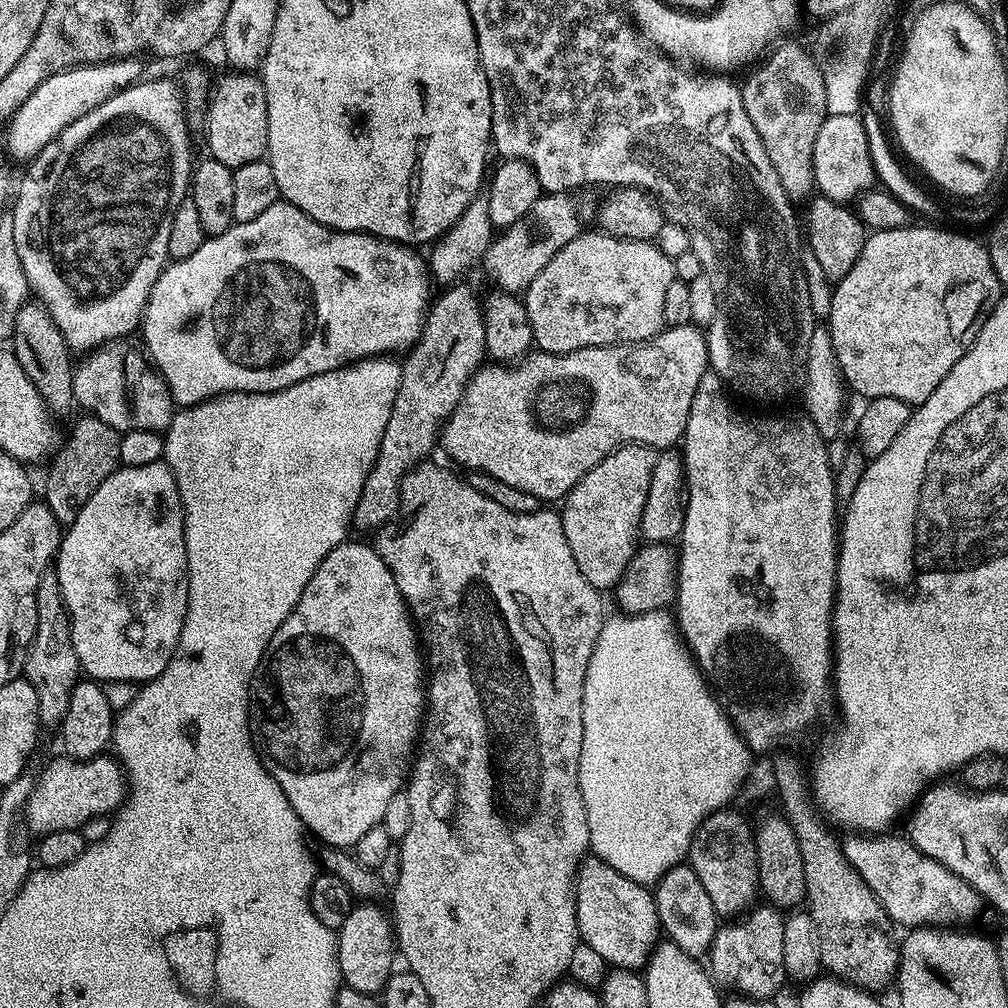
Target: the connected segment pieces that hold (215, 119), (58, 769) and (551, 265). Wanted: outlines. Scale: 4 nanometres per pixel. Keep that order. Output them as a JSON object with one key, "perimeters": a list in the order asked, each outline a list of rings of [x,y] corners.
{"perimeters":[[[[233,71],[232,76],[224,76],[216,84],[216,89],[212,92],[212,101],[208,104],[208,152],[207,155],[213,160],[222,162],[230,169],[238,169],[242,166],[246,166],[250,162],[255,160],[265,159],[266,153],[268,151],[268,115],[266,114],[266,90],[264,89],[263,79],[256,74],[243,74],[238,71]]],[[[101,754],[92,760],[74,760],[71,758],[59,758],[52,760],[44,768],[44,773],[35,777],[32,785],[32,793],[22,813],[23,823],[28,823],[27,831],[33,832],[36,838],[50,834],[54,830],[79,830],[90,818],[106,816],[115,813],[124,803],[126,795],[126,777],[121,765],[111,755]]],[[[603,230],[581,231],[530,282],[522,299],[530,318],[532,339],[542,352],[577,352],[583,348],[604,348],[607,344],[641,344],[664,331],[662,306],[670,282],[676,279],[673,257],[647,240],[623,240]]]]}

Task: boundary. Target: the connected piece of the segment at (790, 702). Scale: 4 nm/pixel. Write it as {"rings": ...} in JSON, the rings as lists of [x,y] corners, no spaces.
{"rings":[[[709,370],[702,374],[702,382],[698,382],[698,390],[694,390],[694,402],[690,402],[690,418],[686,422],[684,439],[682,441],[682,459],[684,461],[684,479],[686,481],[686,507],[684,510],[684,525],[680,531],[678,540],[678,559],[680,561],[680,574],[676,582],[676,602],[675,619],[682,631],[685,643],[688,645],[695,661],[700,666],[709,685],[717,693],[723,696],[724,711],[728,713],[736,731],[744,737],[745,744],[753,753],[764,752],[779,736],[784,736],[787,732],[792,732],[795,728],[800,728],[804,724],[804,719],[812,712],[812,707],[830,692],[830,677],[834,672],[834,641],[832,639],[832,606],[836,595],[836,557],[838,555],[838,505],[836,503],[836,482],[834,473],[829,462],[827,462],[827,452],[829,445],[818,434],[818,426],[810,422],[807,414],[800,416],[747,416],[744,412],[739,412],[730,401],[724,397],[726,385],[715,372]]]}

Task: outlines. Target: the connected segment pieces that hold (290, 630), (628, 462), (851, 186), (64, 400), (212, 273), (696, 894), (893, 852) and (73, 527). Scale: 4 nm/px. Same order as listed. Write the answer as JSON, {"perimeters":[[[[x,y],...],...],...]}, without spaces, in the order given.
{"perimeters":[[[[340,544],[314,570],[306,590],[302,590],[302,598],[294,606],[294,610],[264,647],[260,665],[252,675],[252,683],[248,694],[248,715],[254,747],[260,753],[264,762],[264,769],[282,786],[286,798],[290,798],[290,806],[298,814],[305,829],[312,832],[324,843],[333,848],[351,849],[376,824],[383,824],[386,806],[394,794],[398,794],[405,787],[406,777],[410,772],[410,765],[414,760],[414,749],[418,744],[418,737],[422,732],[422,721],[426,716],[426,664],[422,659],[422,644],[414,627],[414,621],[405,604],[402,594],[398,590],[398,582],[394,582],[394,574],[382,562],[375,547],[368,544]]],[[[626,444],[611,452],[568,491],[560,521],[582,578],[601,590],[615,589],[638,547],[642,506],[650,490],[658,452],[646,444]]],[[[828,115],[822,122],[818,138],[814,138],[814,178],[819,195],[837,202],[855,201],[877,183],[870,146],[866,142],[866,130],[859,115]]],[[[26,302],[22,310],[18,310],[16,328],[10,337],[11,351],[16,353],[22,370],[26,370],[26,378],[34,382],[45,409],[53,417],[64,416],[74,408],[72,395],[72,376],[74,361],[72,362],[68,344],[62,338],[60,331],[49,314],[38,302]]],[[[281,198],[281,199],[279,199],[279,200],[277,200],[277,202],[276,202],[276,204],[275,204],[275,205],[274,205],[274,206],[269,206],[269,208],[268,208],[268,209],[266,209],[266,210],[265,210],[265,212],[264,212],[264,213],[263,213],[263,214],[258,214],[258,218],[254,218],[254,219],[253,219],[253,220],[251,220],[251,221],[250,221],[250,222],[242,222],[242,223],[241,223],[241,224],[237,224],[237,223],[233,223],[233,225],[232,225],[232,227],[231,227],[231,228],[227,228],[227,229],[226,229],[226,230],[225,230],[225,232],[223,232],[223,233],[222,233],[222,234],[218,234],[218,235],[217,235],[217,236],[208,236],[208,237],[207,237],[207,239],[205,239],[205,241],[204,241],[204,244],[203,244],[203,245],[202,245],[202,246],[198,246],[198,250],[194,250],[194,254],[190,254],[190,258],[186,258],[186,259],[185,259],[185,260],[172,260],[172,261],[171,261],[171,263],[169,263],[169,264],[168,264],[168,265],[167,265],[167,267],[165,267],[165,269],[164,269],[164,273],[163,273],[163,274],[162,274],[162,275],[160,275],[160,277],[159,277],[159,278],[158,278],[158,282],[154,282],[154,286],[153,286],[153,287],[152,287],[152,289],[151,289],[151,290],[150,290],[150,298],[149,298],[149,299],[148,299],[148,304],[147,304],[147,306],[146,306],[146,307],[145,307],[145,308],[144,308],[144,319],[143,319],[143,321],[142,321],[142,333],[143,333],[143,332],[144,332],[144,340],[145,340],[145,342],[146,342],[146,343],[148,343],[148,348],[147,348],[147,347],[146,347],[146,352],[147,352],[147,355],[148,355],[148,356],[149,356],[149,357],[150,357],[150,360],[151,360],[151,363],[152,363],[152,364],[153,364],[153,365],[154,365],[154,368],[155,368],[155,369],[156,369],[156,371],[158,371],[158,372],[159,372],[159,373],[160,373],[160,375],[162,375],[162,376],[163,376],[163,378],[164,378],[164,380],[165,380],[165,382],[166,382],[166,383],[167,383],[167,384],[168,384],[168,388],[169,388],[169,390],[170,390],[170,392],[171,392],[171,394],[172,394],[172,399],[173,399],[173,401],[175,401],[175,403],[176,403],[176,404],[177,404],[177,405],[180,405],[180,406],[191,406],[191,405],[193,405],[193,404],[200,404],[200,403],[201,403],[201,402],[203,402],[203,400],[207,400],[207,399],[209,399],[209,398],[211,398],[211,397],[214,397],[214,396],[218,396],[218,395],[221,395],[221,394],[223,394],[223,393],[225,393],[225,392],[280,392],[280,391],[281,391],[281,390],[282,390],[282,389],[284,389],[284,388],[286,388],[286,387],[290,387],[290,386],[294,386],[294,385],[295,385],[295,384],[297,384],[297,383],[298,383],[298,382],[302,382],[302,381],[303,381],[303,380],[305,380],[305,379],[306,379],[306,378],[310,378],[310,377],[311,377],[311,376],[317,376],[317,375],[318,375],[318,374],[326,374],[326,373],[327,373],[327,372],[329,372],[329,371],[330,371],[330,370],[334,370],[334,369],[335,369],[335,368],[347,368],[347,367],[348,367],[348,365],[349,365],[349,364],[354,364],[354,363],[356,363],[356,361],[358,361],[358,360],[371,360],[371,359],[373,359],[373,358],[384,358],[384,357],[387,357],[387,356],[388,356],[388,355],[389,355],[389,354],[396,354],[396,353],[392,353],[392,352],[400,352],[400,353],[399,353],[399,354],[404,354],[404,353],[407,353],[407,352],[408,352],[408,351],[409,351],[409,349],[411,349],[411,347],[412,347],[412,345],[413,345],[413,344],[415,344],[415,343],[416,343],[416,341],[417,341],[417,340],[419,340],[419,339],[420,339],[420,334],[421,334],[421,332],[423,332],[423,331],[424,331],[424,325],[425,325],[425,323],[426,323],[426,317],[427,317],[427,315],[428,315],[428,311],[429,311],[429,309],[430,309],[430,301],[431,301],[431,300],[432,300],[432,299],[433,299],[433,296],[434,296],[434,291],[433,291],[433,292],[432,292],[432,284],[433,284],[433,285],[434,285],[434,280],[433,280],[433,277],[432,277],[432,276],[431,276],[431,275],[430,275],[430,268],[429,268],[429,265],[428,265],[428,264],[427,264],[427,263],[426,263],[426,260],[425,260],[425,257],[424,257],[424,260],[423,260],[423,258],[422,258],[422,257],[420,257],[420,256],[419,256],[419,254],[418,254],[418,253],[416,253],[416,252],[419,252],[419,251],[416,251],[416,250],[413,250],[413,249],[412,249],[412,248],[411,248],[411,247],[408,247],[408,246],[405,246],[405,245],[402,245],[402,244],[397,244],[397,243],[396,243],[396,241],[394,241],[394,240],[383,240],[383,239],[382,239],[382,238],[381,238],[381,236],[372,236],[372,235],[371,235],[371,234],[370,234],[370,233],[368,233],[368,232],[339,232],[339,231],[338,231],[338,230],[334,230],[334,229],[333,229],[333,228],[328,228],[328,227],[326,227],[326,226],[325,226],[325,225],[324,225],[324,224],[319,224],[319,222],[317,222],[317,221],[316,221],[316,220],[315,220],[315,219],[314,219],[314,218],[310,218],[310,217],[309,217],[309,216],[308,216],[308,215],[306,215],[306,213],[304,213],[304,212],[303,212],[303,211],[302,211],[302,210],[298,210],[298,206],[294,206],[294,205],[293,205],[293,204],[289,204],[289,203],[288,203],[288,201],[287,201],[287,200],[285,200],[285,199],[283,199],[283,198]]],[[[687,863],[678,864],[654,885],[654,895],[663,935],[674,946],[678,946],[678,950],[697,958],[707,957],[716,937],[718,917],[714,902],[710,902],[702,882],[698,882],[698,874],[694,874]]],[[[854,834],[844,840],[842,847],[850,866],[862,874],[866,886],[870,886],[878,902],[888,911],[888,919],[893,925],[905,924],[905,929],[915,930],[929,926],[968,926],[972,919],[980,912],[982,898],[958,874],[954,874],[942,862],[934,862],[922,850],[913,846],[912,841],[903,835],[893,834]]],[[[163,459],[147,466],[120,466],[111,472],[61,535],[54,571],[72,625],[74,654],[78,654],[85,677],[140,686],[166,670],[178,647],[188,609],[188,555],[178,482]]]]}

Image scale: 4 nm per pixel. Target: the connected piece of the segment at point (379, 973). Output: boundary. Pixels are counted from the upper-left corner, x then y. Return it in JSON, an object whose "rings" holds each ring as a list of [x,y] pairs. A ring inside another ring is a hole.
{"rings":[[[360,902],[342,922],[338,929],[338,939],[334,949],[338,952],[340,978],[347,987],[362,990],[366,994],[376,996],[383,993],[386,982],[392,977],[392,952],[394,956],[394,928],[389,917],[372,902]]]}

